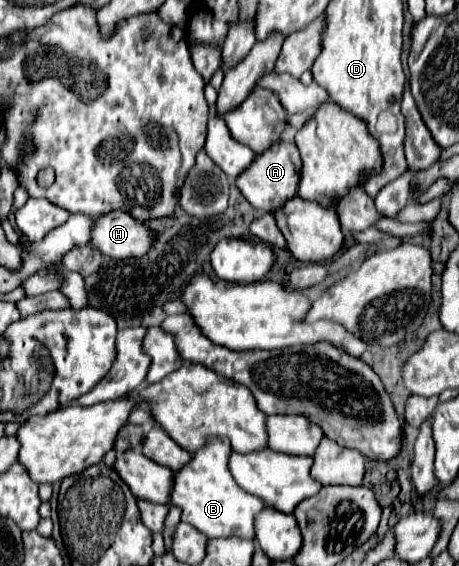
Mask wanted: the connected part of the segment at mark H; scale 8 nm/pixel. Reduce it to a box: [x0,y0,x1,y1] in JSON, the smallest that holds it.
[91,211,157,259]

